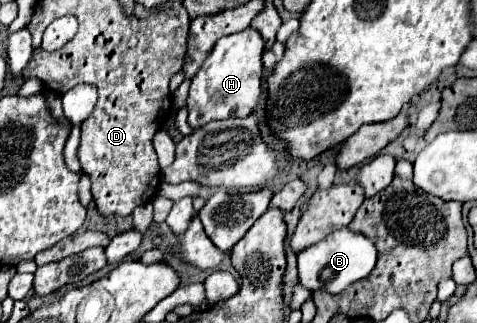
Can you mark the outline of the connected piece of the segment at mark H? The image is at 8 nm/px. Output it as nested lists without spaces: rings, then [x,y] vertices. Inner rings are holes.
[[[246,28],[242,32],[222,36],[198,74],[192,78],[190,94],[188,94],[188,124],[192,128],[200,124],[208,124],[212,120],[228,120],[228,118],[246,118],[252,114],[260,100],[260,84],[264,74],[262,64],[264,42],[254,28]]]

